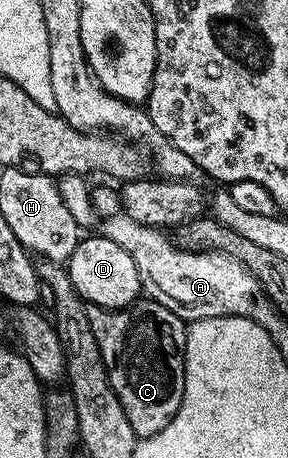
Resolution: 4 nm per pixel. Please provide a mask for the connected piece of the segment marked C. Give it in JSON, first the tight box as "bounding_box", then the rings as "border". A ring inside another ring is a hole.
{"bounding_box":[86,299,187,438],"border":[[[139,299],[125,309],[105,309],[99,305],[87,304],[86,310],[88,323],[92,323],[92,335],[96,335],[96,343],[108,366],[110,386],[120,399],[120,407],[124,407],[124,415],[135,438],[151,437],[153,433],[159,433],[176,416],[182,402],[186,374],[184,354],[187,322],[172,315],[168,307],[160,307],[160,303],[149,299]]]}

